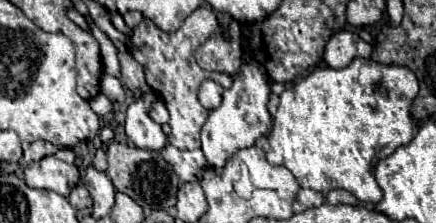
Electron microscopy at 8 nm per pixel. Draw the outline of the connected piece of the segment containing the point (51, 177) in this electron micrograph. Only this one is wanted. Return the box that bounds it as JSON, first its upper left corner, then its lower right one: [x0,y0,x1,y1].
[25,156,79,196]

